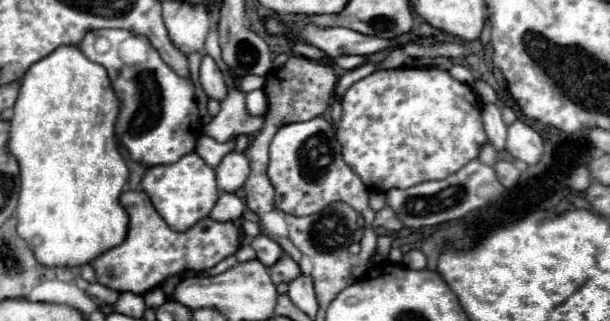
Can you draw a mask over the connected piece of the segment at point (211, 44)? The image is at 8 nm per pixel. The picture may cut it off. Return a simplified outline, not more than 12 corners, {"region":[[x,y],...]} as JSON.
{"region":[[216,29],[208,33],[206,53],[218,61],[218,67],[226,73],[226,63],[220,57]]}

